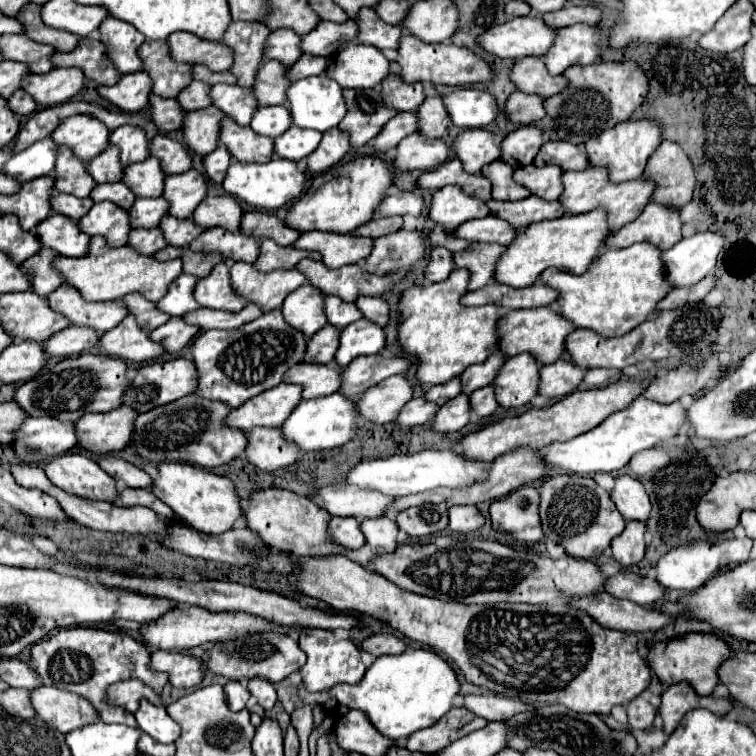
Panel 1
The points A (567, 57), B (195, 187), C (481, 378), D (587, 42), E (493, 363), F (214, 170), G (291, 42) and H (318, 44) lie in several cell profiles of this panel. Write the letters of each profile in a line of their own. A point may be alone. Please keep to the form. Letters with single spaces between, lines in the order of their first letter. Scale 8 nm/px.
A D
B
C E
F
G
H

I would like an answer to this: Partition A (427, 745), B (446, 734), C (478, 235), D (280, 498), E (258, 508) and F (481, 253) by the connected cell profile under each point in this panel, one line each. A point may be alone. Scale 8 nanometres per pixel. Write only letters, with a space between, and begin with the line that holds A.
A B
C
D E
F

